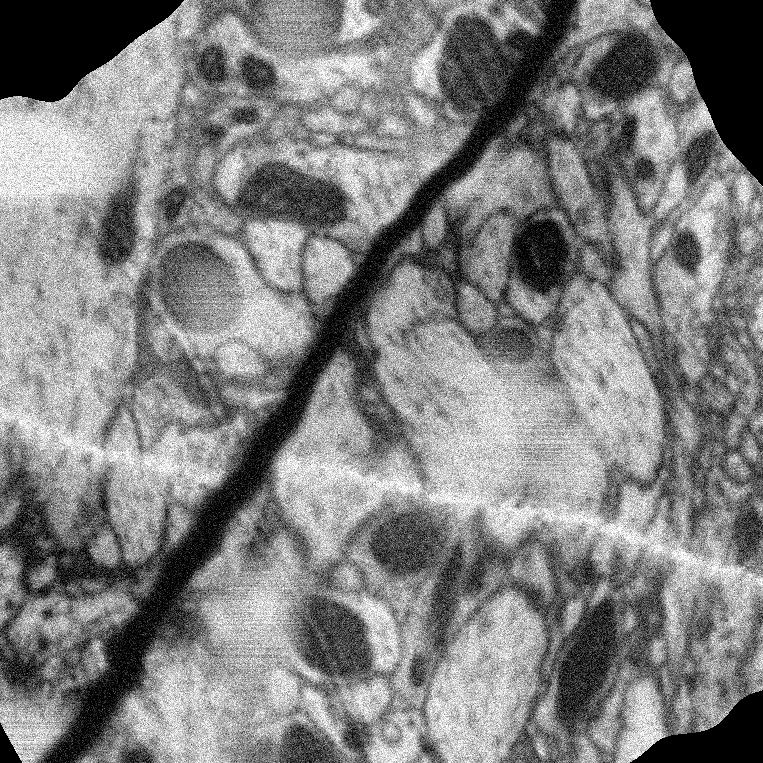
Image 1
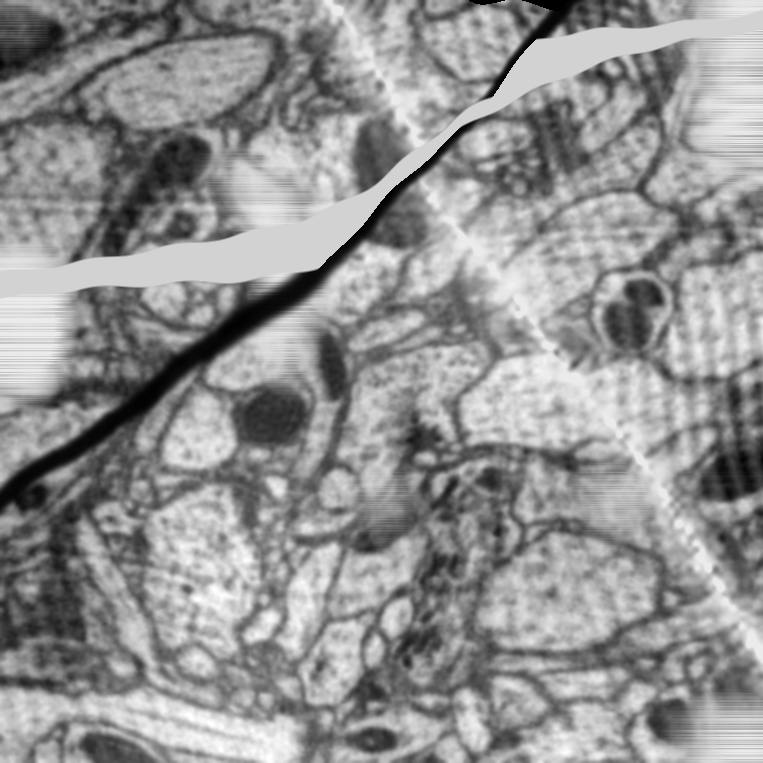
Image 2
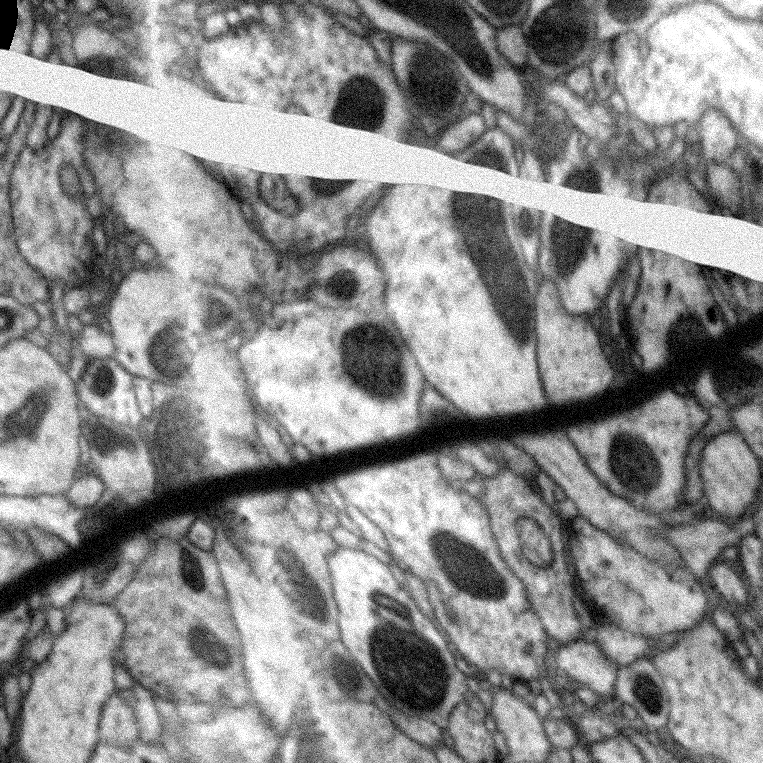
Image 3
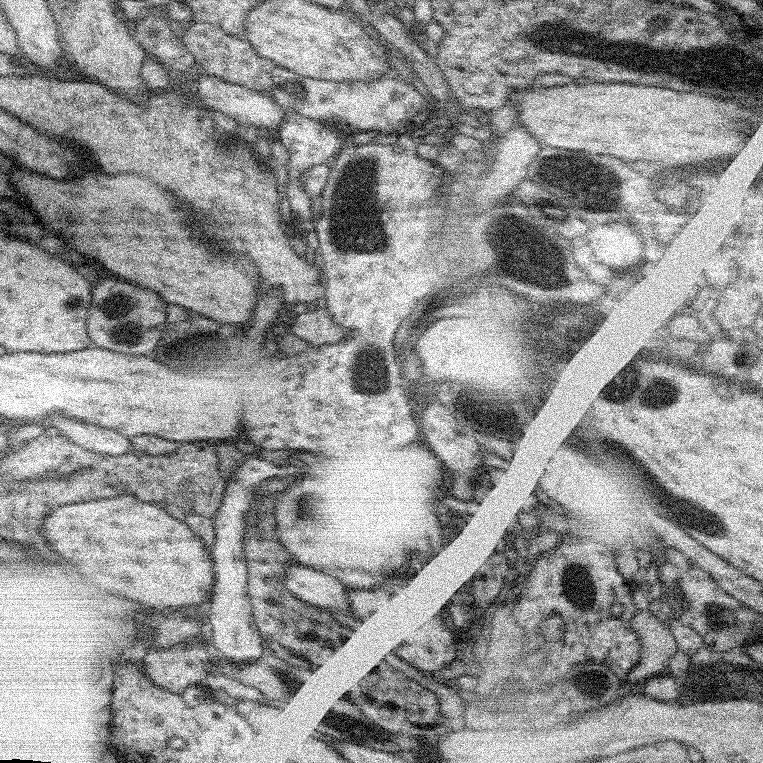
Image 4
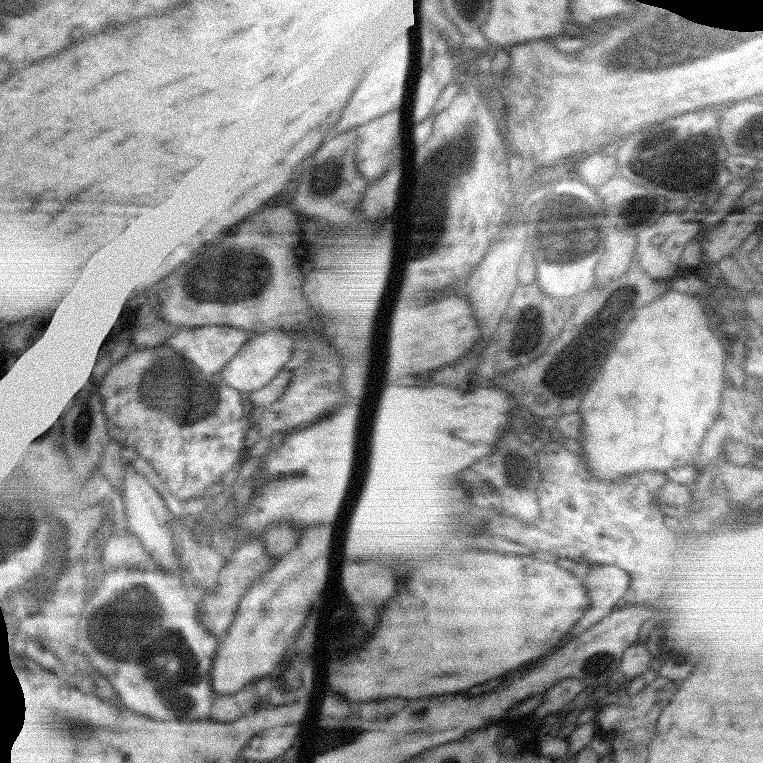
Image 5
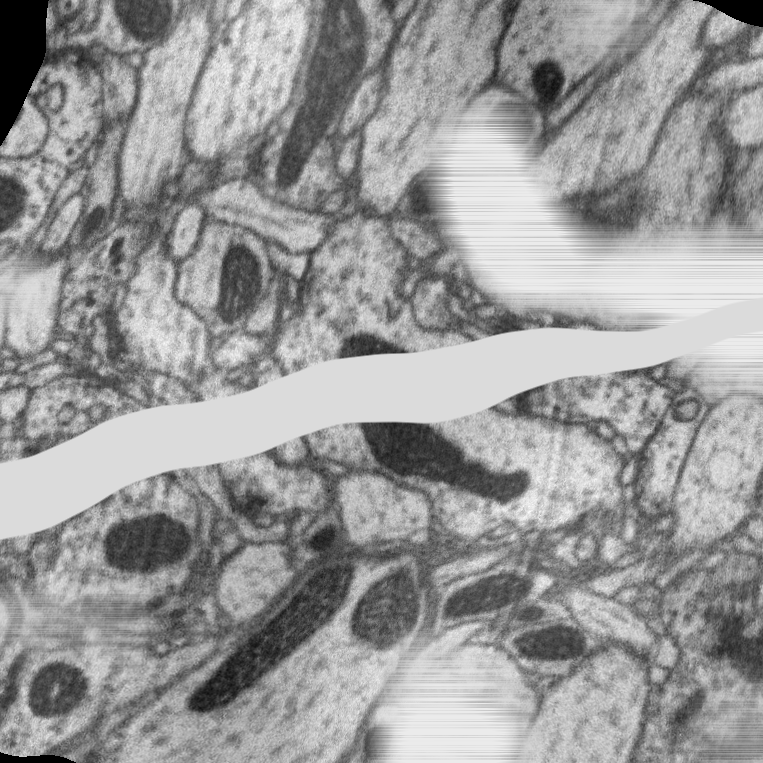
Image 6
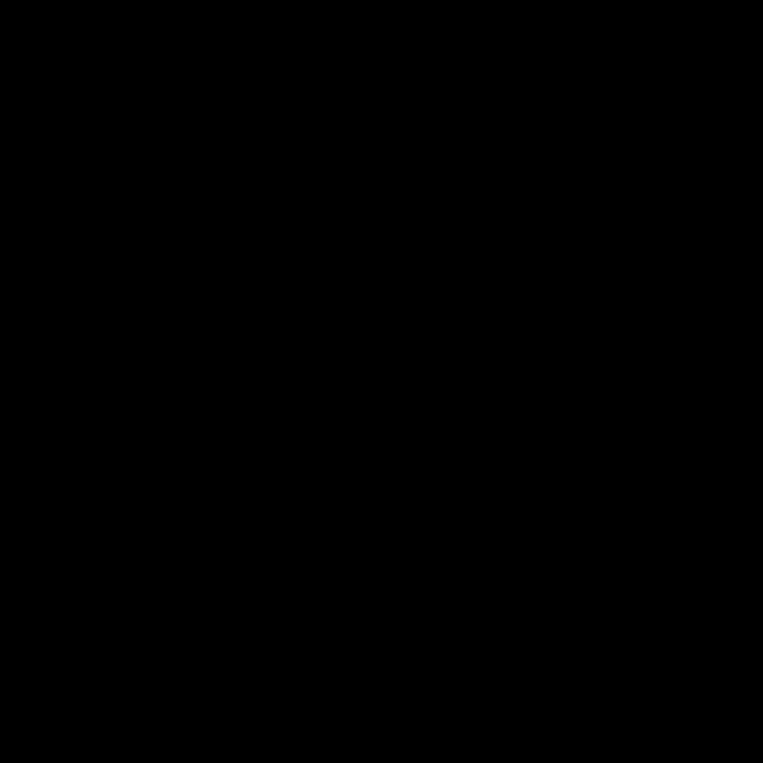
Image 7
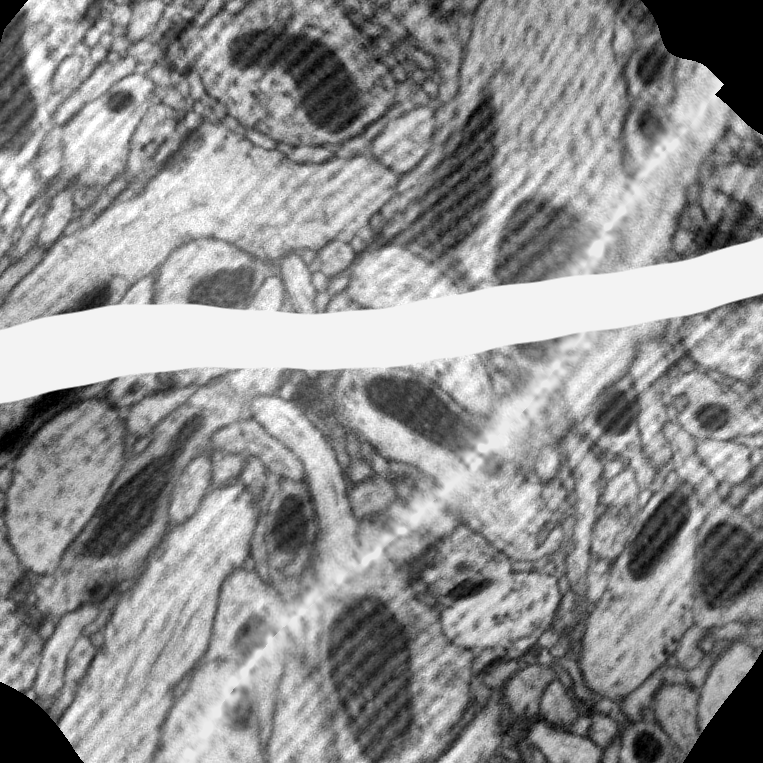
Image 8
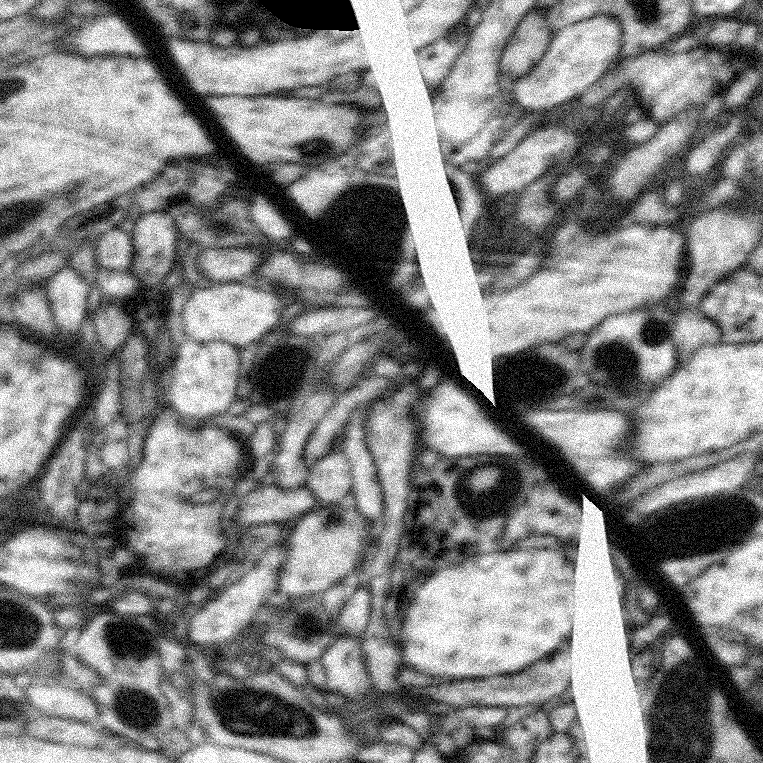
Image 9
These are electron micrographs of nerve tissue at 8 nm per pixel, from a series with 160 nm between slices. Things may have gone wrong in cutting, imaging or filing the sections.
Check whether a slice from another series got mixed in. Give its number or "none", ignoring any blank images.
3

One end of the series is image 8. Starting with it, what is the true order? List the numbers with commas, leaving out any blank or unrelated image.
8, 6, 4, 2, 9, 1, 5

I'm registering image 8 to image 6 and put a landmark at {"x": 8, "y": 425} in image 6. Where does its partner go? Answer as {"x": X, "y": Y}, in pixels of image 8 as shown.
{"x": 221, "y": 10}

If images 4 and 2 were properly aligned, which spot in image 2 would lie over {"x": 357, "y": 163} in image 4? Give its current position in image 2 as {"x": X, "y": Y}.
{"x": 398, "y": 137}

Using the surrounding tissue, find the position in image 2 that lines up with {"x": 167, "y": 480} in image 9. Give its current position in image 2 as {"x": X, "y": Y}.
{"x": 181, "y": 509}

